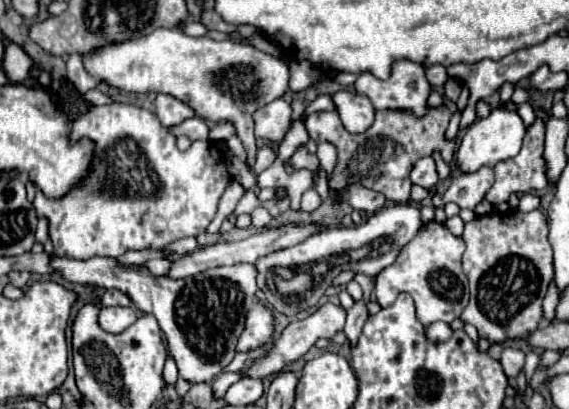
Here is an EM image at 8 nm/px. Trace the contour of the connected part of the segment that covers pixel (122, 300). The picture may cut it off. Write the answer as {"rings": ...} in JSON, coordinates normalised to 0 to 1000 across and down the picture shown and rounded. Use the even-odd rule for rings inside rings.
{"rings":[[[186,709],[179,724],[179,748],[232,748],[232,733],[225,733],[225,719],[211,709]]]}

